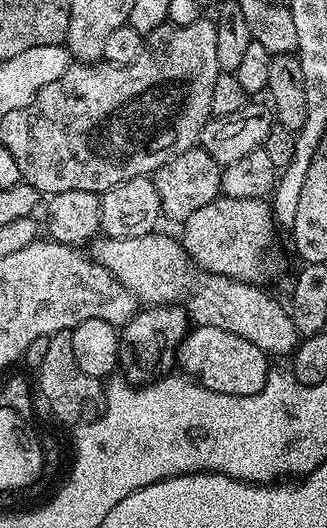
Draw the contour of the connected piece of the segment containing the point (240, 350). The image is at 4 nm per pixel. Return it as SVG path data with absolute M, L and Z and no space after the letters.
M193 326L178 348L178 363L185 376L191 377L200 386L210 389L214 393L226 393L227 395L253 395L258 393L265 385L270 374L269 356L265 355L258 345L250 345L246 337L238 337L238 333L226 333L226 329L217 327Z

